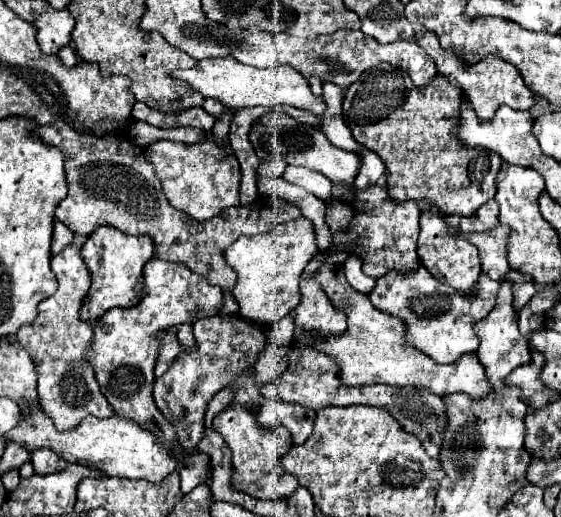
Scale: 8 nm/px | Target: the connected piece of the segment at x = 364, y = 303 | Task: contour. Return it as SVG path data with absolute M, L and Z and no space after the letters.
M323 265L317 271L317 281L321 283L323 291L329 299L351 301L351 307L337 307L347 315L347 331L343 335L329 337L327 341L311 341L311 337L303 337L295 331L295 341L299 345L315 345L319 351L331 355L341 365L341 381L345 385L415 385L427 387L431 393L437 395L451 395L451 393L467 393L469 397L481 399L489 395L491 385L485 377L485 367L477 359L475 353L467 353L461 357L459 363L453 365L439 365L419 349L413 349L405 341L405 323L393 315L387 315L375 309L365 293L357 293L341 273L341 265Z

